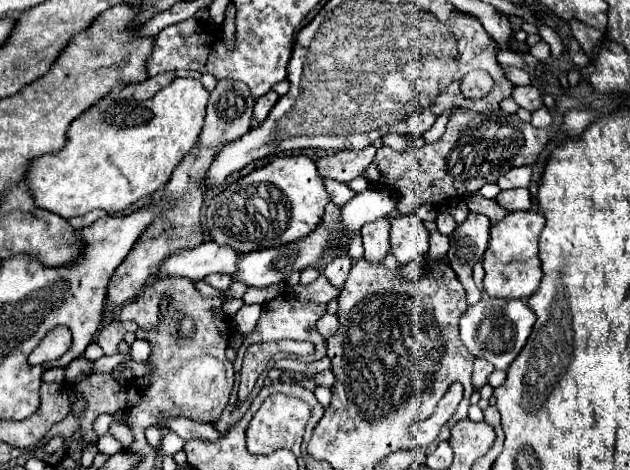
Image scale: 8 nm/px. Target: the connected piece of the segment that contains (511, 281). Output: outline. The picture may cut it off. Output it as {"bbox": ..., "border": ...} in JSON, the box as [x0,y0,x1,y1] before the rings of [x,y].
{"bbox":[484,210,546,298],"border":[[[536,210],[506,212],[506,216],[492,226],[488,252],[484,254],[484,290],[490,298],[522,298],[536,292],[542,280],[542,264],[538,258],[538,238],[546,224],[544,214]]]}

